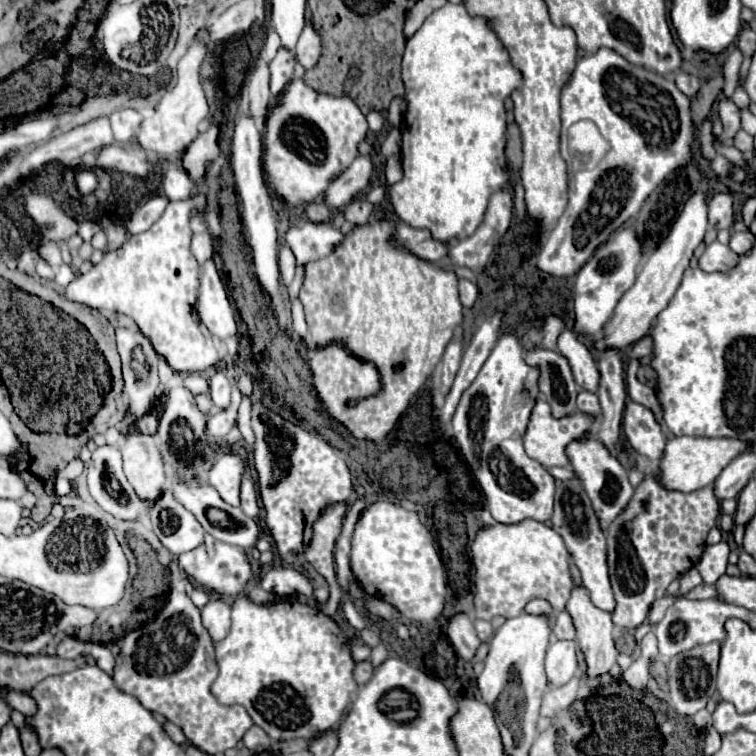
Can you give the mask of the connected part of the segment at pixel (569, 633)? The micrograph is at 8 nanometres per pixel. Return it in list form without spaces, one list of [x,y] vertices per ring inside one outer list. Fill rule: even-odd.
[[[567,611],[559,613],[557,615],[557,639],[563,641],[575,641],[575,627],[573,627],[573,621],[571,621],[571,615]]]

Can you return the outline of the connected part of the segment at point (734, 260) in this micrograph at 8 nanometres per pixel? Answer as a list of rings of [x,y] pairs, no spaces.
[[[713,241],[705,247],[705,253],[699,257],[699,267],[707,273],[721,271],[727,273],[739,263],[739,255],[731,251],[729,245],[723,245],[719,241]]]

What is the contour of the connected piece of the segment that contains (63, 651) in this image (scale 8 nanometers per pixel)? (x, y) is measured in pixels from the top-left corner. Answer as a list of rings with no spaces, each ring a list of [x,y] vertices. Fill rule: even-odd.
[[[65,635],[57,647],[57,657],[61,657],[61,659],[77,659],[83,653],[85,653],[85,643],[75,637],[69,637],[69,635]]]

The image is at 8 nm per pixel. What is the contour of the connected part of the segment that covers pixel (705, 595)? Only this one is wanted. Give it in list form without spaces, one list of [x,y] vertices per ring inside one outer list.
[[[703,583],[703,585],[695,587],[695,589],[691,589],[685,597],[687,597],[687,599],[717,599],[719,593],[717,593],[717,587],[715,587],[715,585]]]

